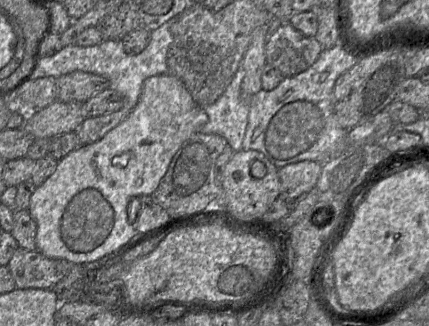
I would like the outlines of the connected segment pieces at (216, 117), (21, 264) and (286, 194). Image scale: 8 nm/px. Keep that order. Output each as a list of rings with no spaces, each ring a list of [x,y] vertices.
[[[241,62],[223,94],[213,104],[203,107],[208,121],[199,129],[206,134],[224,137],[234,152],[242,149],[248,123],[248,105],[241,93],[244,76],[245,70]]]
[[[18,248],[8,263],[16,288],[51,289],[74,267],[63,259],[51,259],[37,250]]]
[[[304,160],[279,168],[280,195],[286,201],[294,201],[313,188],[320,177],[322,163]]]

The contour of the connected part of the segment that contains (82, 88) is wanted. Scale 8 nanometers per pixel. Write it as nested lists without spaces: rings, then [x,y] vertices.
[[[74,71],[55,79],[57,101],[84,103],[110,88],[107,78],[84,71]]]

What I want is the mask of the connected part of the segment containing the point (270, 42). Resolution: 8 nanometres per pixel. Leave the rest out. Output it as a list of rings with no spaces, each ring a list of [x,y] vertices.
[[[286,21],[267,39],[266,63],[278,69],[283,77],[290,77],[312,66],[322,50],[315,37],[303,35]]]

